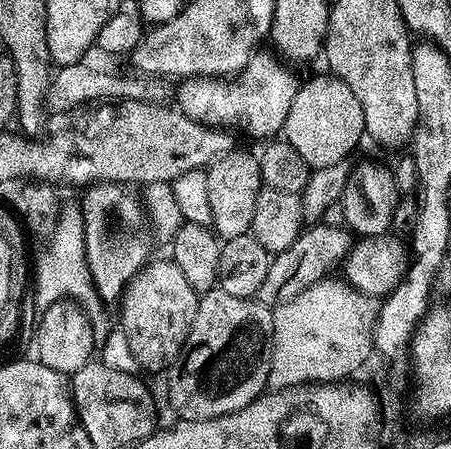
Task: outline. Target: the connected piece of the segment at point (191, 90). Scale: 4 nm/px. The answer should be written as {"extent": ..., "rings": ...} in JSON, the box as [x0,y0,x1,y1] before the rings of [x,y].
{"extent":[178,51,301,138],"rings":[[[255,51],[245,64],[238,70],[239,82],[236,85],[226,85],[223,79],[187,79],[179,89],[178,108],[187,117],[206,127],[218,127],[223,131],[240,129],[251,137],[270,138],[282,130],[285,119],[289,115],[289,107],[293,107],[293,95],[297,95],[301,81],[295,78],[283,65],[278,65],[267,53]]]}

